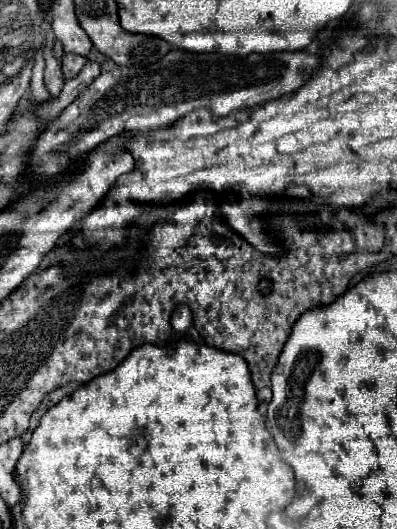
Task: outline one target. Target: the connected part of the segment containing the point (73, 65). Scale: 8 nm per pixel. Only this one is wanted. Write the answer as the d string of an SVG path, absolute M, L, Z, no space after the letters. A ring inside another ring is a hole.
M64 54L62 58L62 72L64 72L64 78L74 78L78 76L78 72L84 68L86 64L86 56L80 56L80 54Z

